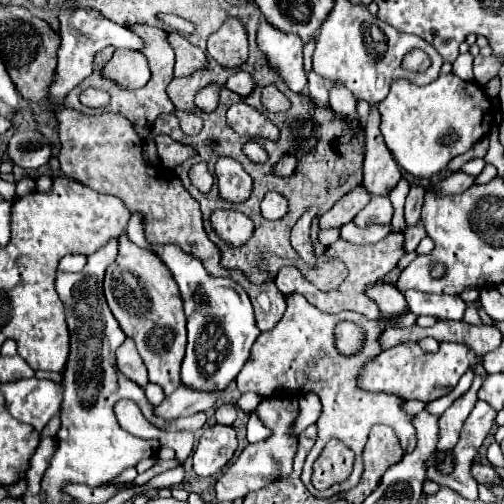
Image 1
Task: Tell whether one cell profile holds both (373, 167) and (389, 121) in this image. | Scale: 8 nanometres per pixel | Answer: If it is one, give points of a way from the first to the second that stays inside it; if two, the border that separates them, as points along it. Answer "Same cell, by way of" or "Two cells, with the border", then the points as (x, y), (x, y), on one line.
Two cells, with the border (377, 106), (379, 111), (379, 128), (384, 141), (397, 164), (404, 172)

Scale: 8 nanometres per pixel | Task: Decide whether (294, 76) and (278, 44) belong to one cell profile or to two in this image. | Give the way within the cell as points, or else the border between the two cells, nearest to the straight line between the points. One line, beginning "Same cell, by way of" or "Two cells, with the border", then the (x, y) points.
Same cell, by way of (284, 60)

